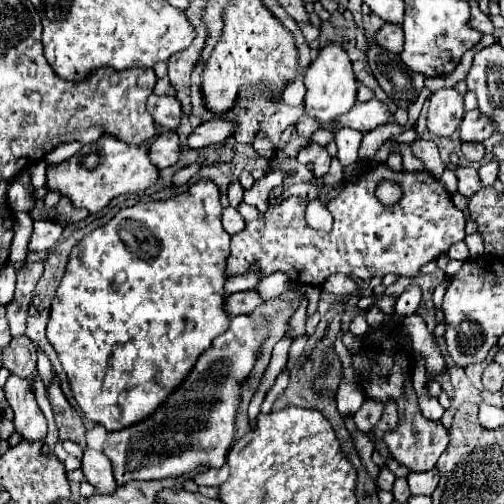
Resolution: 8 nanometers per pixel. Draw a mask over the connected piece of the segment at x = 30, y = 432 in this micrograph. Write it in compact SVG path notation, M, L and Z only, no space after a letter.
M12 374L8 378L6 386L4 386L4 394L6 394L8 404L14 410L16 430L28 440L44 438L44 434L46 434L46 418L44 418L42 410L36 404L30 382Z

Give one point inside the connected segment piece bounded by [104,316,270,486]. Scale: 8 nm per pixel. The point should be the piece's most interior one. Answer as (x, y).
(195, 427)

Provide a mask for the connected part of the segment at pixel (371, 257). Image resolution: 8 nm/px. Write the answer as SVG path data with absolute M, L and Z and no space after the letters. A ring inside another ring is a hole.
M386 164L364 168L358 182L348 182L338 198L328 202L328 210L334 216L334 228L328 234L306 224L306 204L308 200L302 196L288 196L260 214L254 206L240 202L236 210L242 214L246 226L232 236L224 276L248 274L256 264L264 278L274 272L284 272L290 282L312 286L324 284L324 280L336 272L356 278L382 278L388 272L416 276L420 266L446 254L454 242L460 242L466 236L464 214L452 204L450 194L442 188L440 180L424 174L424 170L422 174L404 170L394 172ZM382 178L396 180L404 186L404 200L392 208L384 208L374 196L376 184Z

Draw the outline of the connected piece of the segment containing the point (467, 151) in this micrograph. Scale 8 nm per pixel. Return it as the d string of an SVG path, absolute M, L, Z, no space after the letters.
M464 142L462 144L462 154L466 160L470 162L478 162L484 158L484 146L476 144L476 142Z

